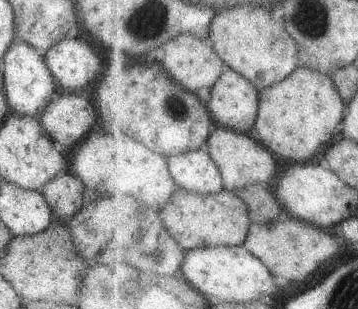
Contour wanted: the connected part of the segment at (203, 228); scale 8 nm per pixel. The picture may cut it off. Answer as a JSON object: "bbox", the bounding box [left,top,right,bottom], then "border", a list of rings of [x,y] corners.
{"bbox":[163,190,254,250],"border":[[[179,190],[177,198],[163,210],[165,224],[171,234],[185,246],[187,250],[207,248],[207,246],[239,246],[247,242],[254,223],[248,202],[237,192],[223,190],[221,194],[197,194],[189,190]]]}

